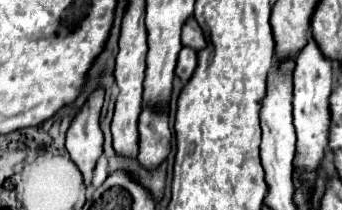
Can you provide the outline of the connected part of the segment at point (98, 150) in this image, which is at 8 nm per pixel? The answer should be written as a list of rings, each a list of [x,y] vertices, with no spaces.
[[[97,89],[73,119],[67,131],[67,151],[79,167],[85,187],[91,187],[93,169],[103,155],[103,131],[99,127],[99,111],[103,105],[103,89]]]

